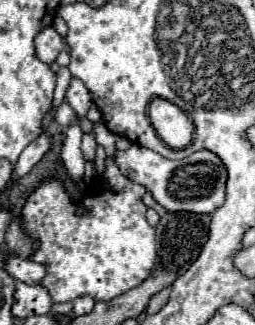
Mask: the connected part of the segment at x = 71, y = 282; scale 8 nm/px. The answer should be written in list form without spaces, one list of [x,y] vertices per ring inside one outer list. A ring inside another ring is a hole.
[[[107,158],[105,182],[101,192],[93,188],[81,202],[89,206],[89,214],[79,216],[73,212],[73,202],[65,188],[57,180],[43,182],[23,206],[23,228],[27,234],[39,240],[37,252],[31,260],[47,266],[45,286],[53,302],[69,302],[79,296],[91,296],[93,300],[111,300],[139,286],[153,270],[157,248],[155,228],[145,220],[147,206],[141,202],[145,188],[129,182],[113,160]]]

